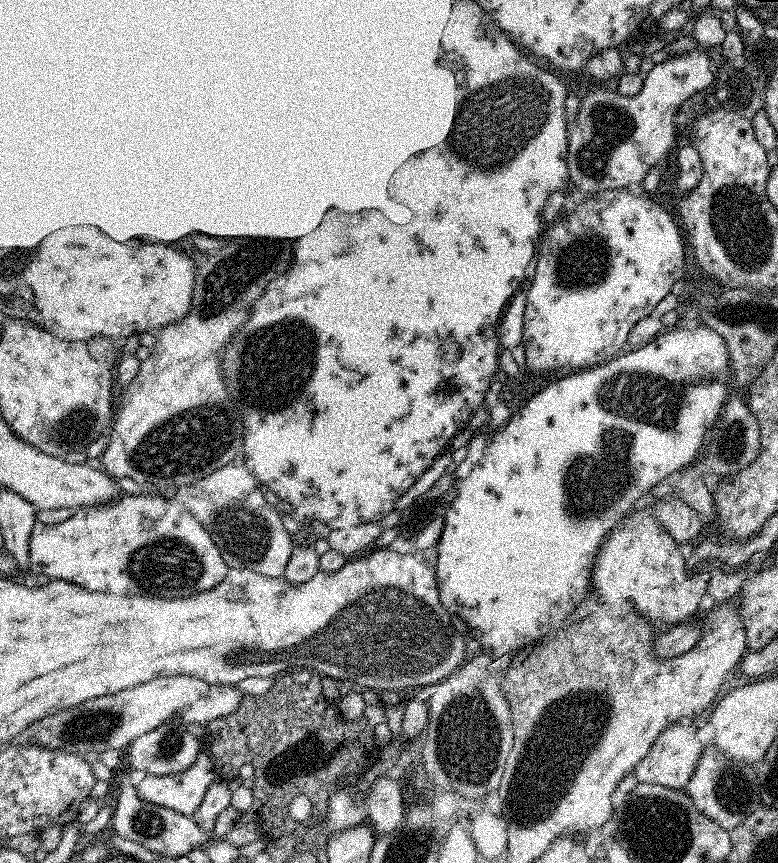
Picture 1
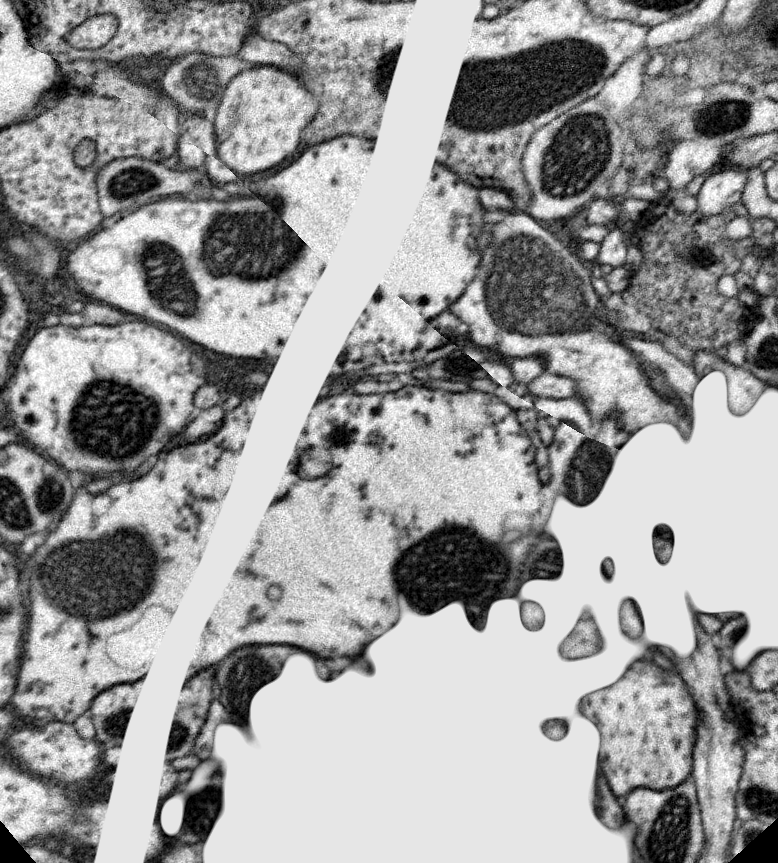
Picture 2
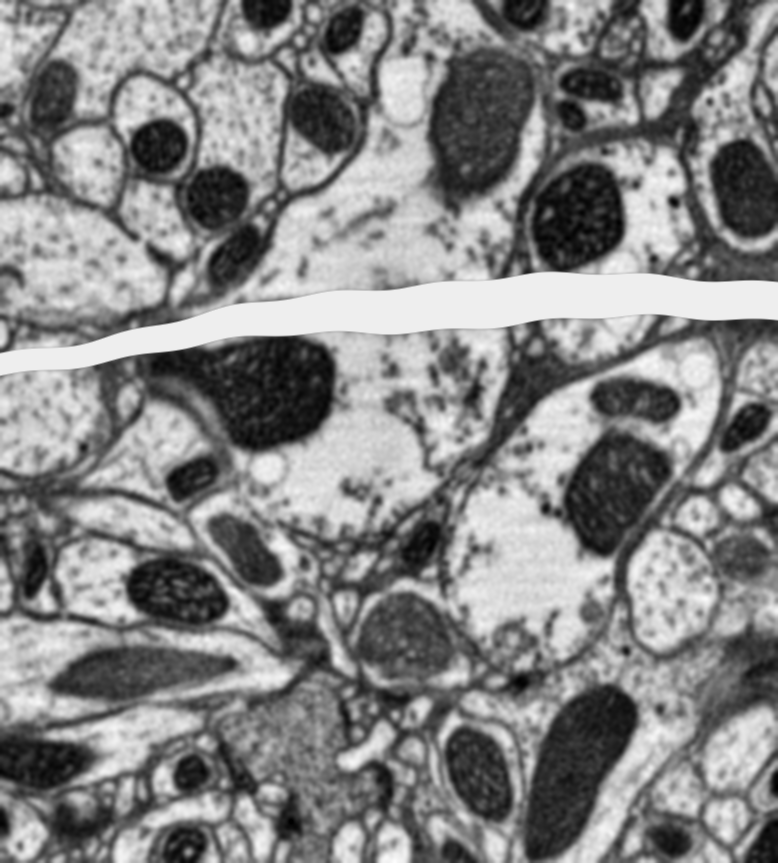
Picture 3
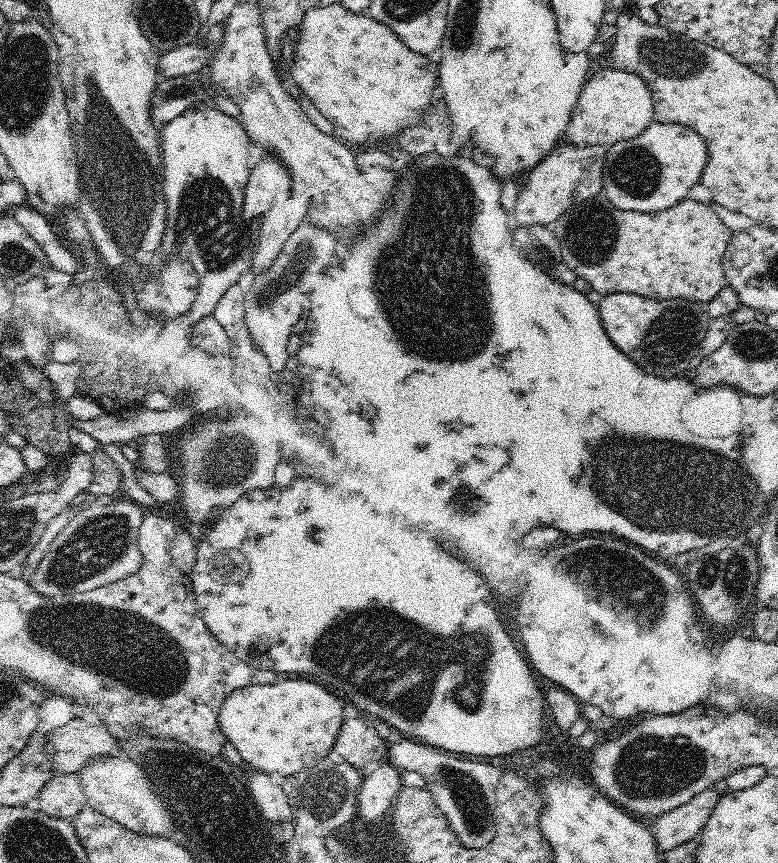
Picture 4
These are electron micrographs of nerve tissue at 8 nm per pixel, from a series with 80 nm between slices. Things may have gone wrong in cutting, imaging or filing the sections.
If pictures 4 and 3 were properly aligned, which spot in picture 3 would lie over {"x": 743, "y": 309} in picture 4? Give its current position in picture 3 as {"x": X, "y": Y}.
{"x": 305, "y": 46}

